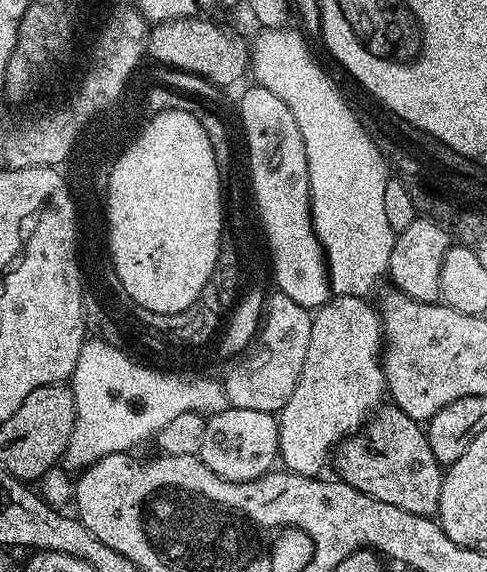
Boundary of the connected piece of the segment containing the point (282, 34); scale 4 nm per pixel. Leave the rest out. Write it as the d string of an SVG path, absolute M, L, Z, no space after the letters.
M277 28L270 31L269 36L269 86L268 93L279 96L279 100L283 100L283 104L287 104L287 108L291 110L291 116L295 118L295 124L298 125L301 133L301 140L305 145L305 155L307 156L307 172L309 173L309 212L313 220L313 231L317 234L317 239L321 241L321 248L325 251L325 265L329 271L329 288L334 295L337 296L355 296L356 298L365 298L373 290L373 285L388 271L389 257L391 256L391 248L393 247L393 239L395 231L386 222L386 213L383 212L383 192L387 181L387 173L385 174L385 166L387 167L387 159L381 150L373 142L372 136L365 131L365 125L362 124L360 118L357 117L356 110L349 105L344 93L339 89L338 83L331 77L330 71L324 65L321 66L313 59L313 54L309 51L306 35L300 29L294 28Z

